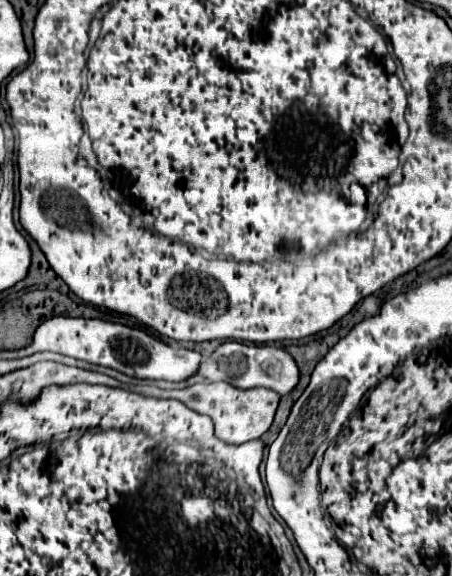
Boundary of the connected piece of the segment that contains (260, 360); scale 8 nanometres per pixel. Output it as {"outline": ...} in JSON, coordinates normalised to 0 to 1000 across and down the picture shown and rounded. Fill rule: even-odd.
{"outline":[[[502,590],[467,618],[445,625],[440,642],[423,656],[414,656],[405,663],[347,660],[343,667],[352,674],[409,674],[409,670],[431,667],[431,663],[480,663],[480,660],[507,663],[507,667],[515,667],[524,674],[586,670],[586,674],[604,674],[617,684],[635,684],[657,670],[662,642],[657,642],[657,632],[648,628],[648,622],[626,604],[564,601],[564,597],[533,597],[533,594],[520,594],[520,590]]]}

